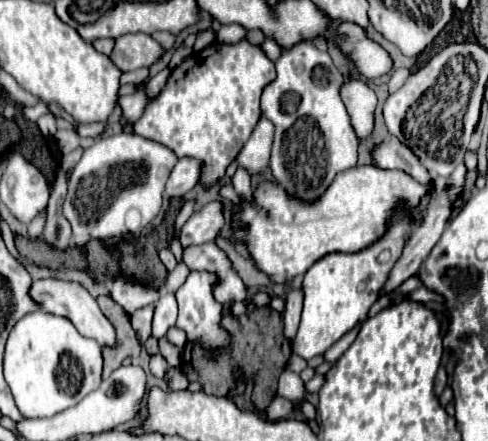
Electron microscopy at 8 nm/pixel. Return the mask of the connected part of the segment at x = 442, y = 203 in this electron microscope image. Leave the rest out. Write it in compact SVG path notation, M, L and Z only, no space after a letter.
M459 165L459 167L451 173L451 177L447 179L445 187L441 187L441 189L439 189L439 193L435 195L435 199L429 203L429 209L425 211L423 219L419 221L419 225L415 225L415 229L411 231L409 239L405 241L403 253L401 253L401 257L397 259L395 267L391 269L391 275L389 275L387 283L383 285L383 291L381 291L379 295L385 295L385 293L395 291L395 287L399 287L399 283L403 283L403 279L409 279L411 275L415 275L415 271L419 269L419 265L427 259L429 251L431 251L431 249L433 249L433 245L439 241L439 237L441 237L441 233L443 233L443 229L445 229L445 225L447 225L447 221L449 221L451 213L453 213L451 205L453 205L453 201L455 201L457 193L461 193L461 189L463 189L463 185L465 185L465 175L467 175L465 165Z

